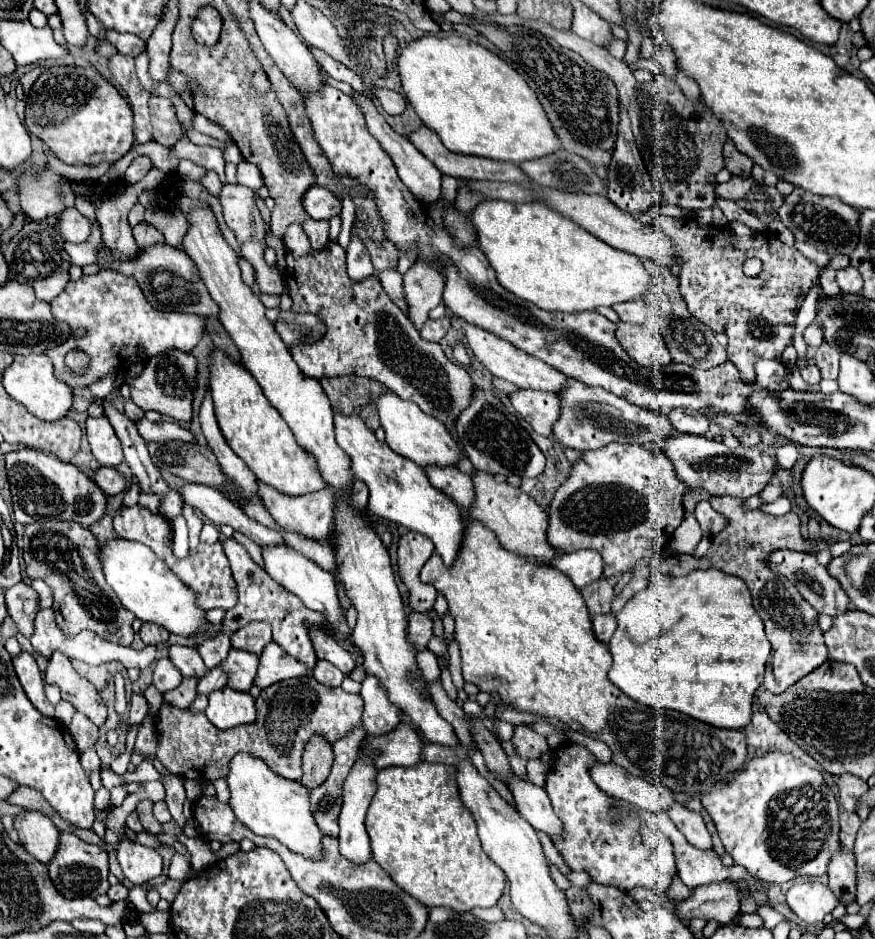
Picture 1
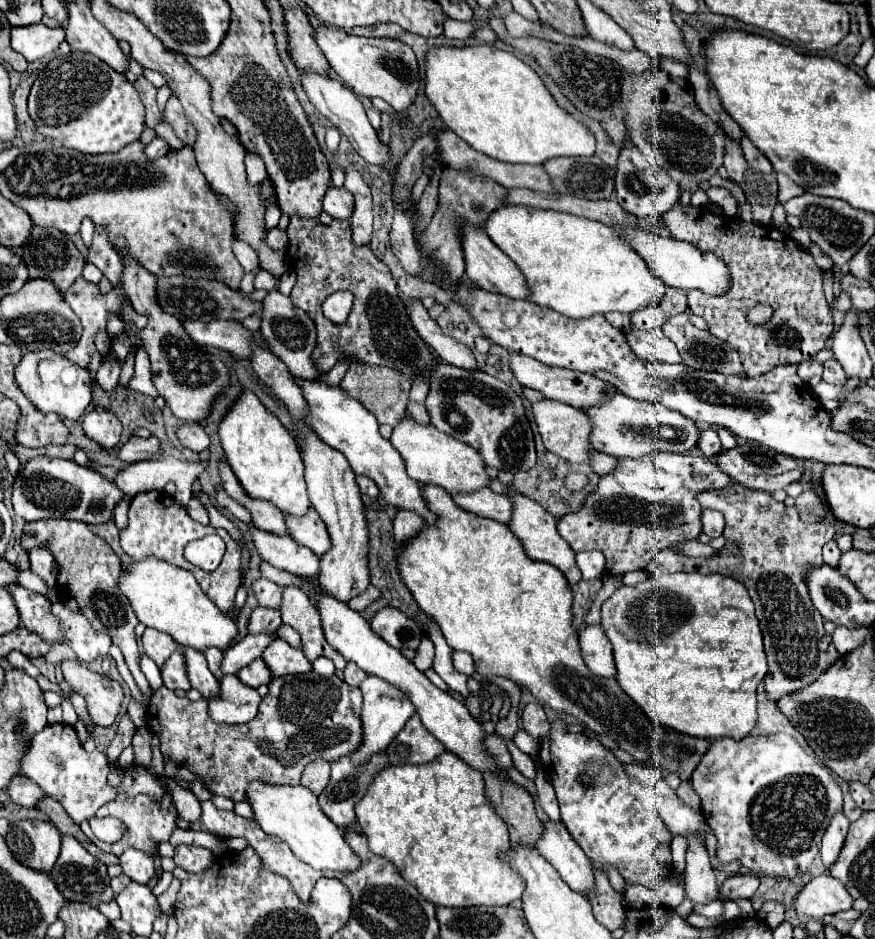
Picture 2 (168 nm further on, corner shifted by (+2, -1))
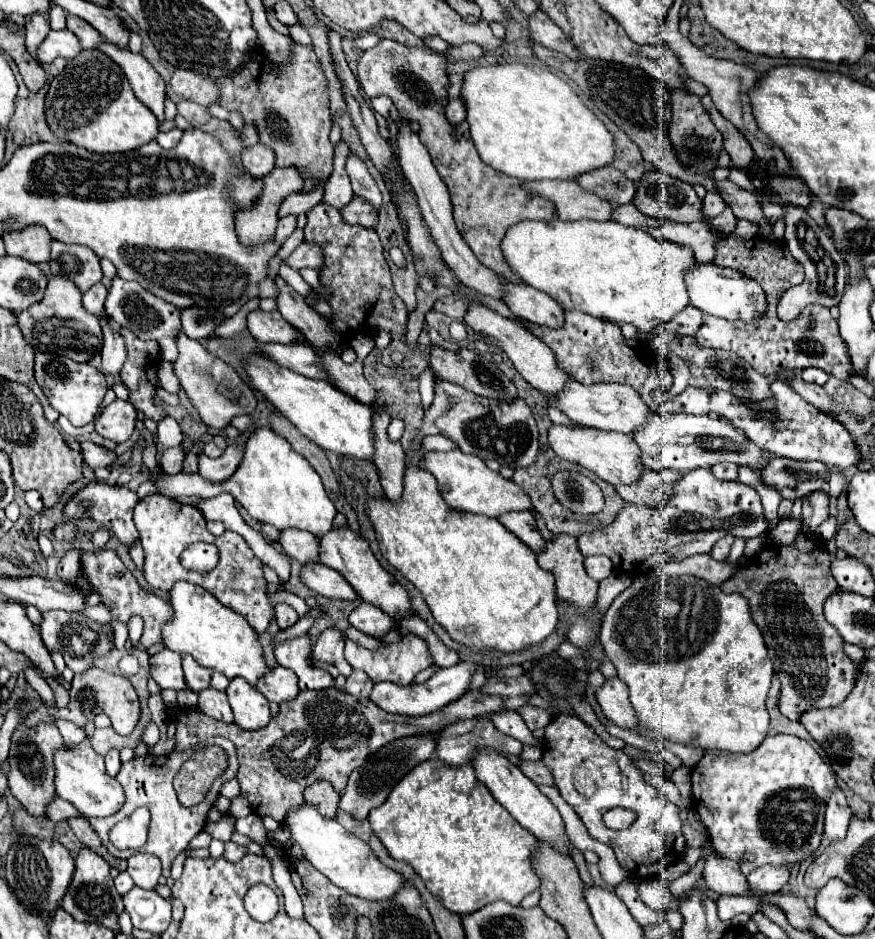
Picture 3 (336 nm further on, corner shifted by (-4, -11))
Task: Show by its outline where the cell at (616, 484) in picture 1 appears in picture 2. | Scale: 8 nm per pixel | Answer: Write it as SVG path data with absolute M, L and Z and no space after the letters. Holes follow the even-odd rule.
M651 453L639 459L619 459L613 473L601 477L597 491L587 499L579 513L569 513L559 519L559 535L577 551L597 549L607 559L609 575L625 575L635 569L645 569L651 559L665 547L671 547L685 539L697 539L701 533L701 507L697 493L715 485L723 489L737 489L737 483L723 473L711 459L699 455L675 455L675 453Z

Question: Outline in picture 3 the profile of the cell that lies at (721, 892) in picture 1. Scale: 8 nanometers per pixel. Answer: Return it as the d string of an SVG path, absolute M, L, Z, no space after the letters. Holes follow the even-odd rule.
M765 865L765 867L757 867L749 877L749 887L755 893L777 893L781 891L787 881L789 881L789 869L787 867L773 867L773 865Z

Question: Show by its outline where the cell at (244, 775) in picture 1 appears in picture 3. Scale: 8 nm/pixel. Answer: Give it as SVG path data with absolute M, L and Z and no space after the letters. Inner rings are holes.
M311 803L293 807L293 811L289 811L289 815L283 819L283 827L289 829L291 839L301 847L305 859L349 895L383 901L391 899L403 883L401 873L385 867L365 841L347 833L343 825L339 825L335 819L325 819Z

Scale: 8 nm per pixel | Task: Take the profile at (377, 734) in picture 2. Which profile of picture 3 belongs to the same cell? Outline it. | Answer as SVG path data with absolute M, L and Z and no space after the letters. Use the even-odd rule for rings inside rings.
M459 661L453 667L439 669L425 683L411 683L407 687L401 687L401 685L395 685L395 683L375 683L369 699L379 709L383 709L385 713L397 713L397 715L405 715L405 717L423 717L423 715L429 715L429 713L435 713L435 711L443 709L451 701L457 701L467 691L467 685L471 681L471 675L473 675L475 667L477 667L475 663Z

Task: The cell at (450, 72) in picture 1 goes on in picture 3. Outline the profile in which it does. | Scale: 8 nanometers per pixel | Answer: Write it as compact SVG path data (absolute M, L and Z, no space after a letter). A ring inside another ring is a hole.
M525 63L473 67L463 75L459 99L465 105L479 157L509 177L521 181L573 179L613 159L613 137L607 127L547 67Z

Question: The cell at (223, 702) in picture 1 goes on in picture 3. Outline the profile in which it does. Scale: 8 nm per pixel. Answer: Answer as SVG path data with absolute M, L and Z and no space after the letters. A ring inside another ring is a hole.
M233 679L227 687L227 697L235 715L235 725L243 731L255 731L269 723L269 701L245 679Z

